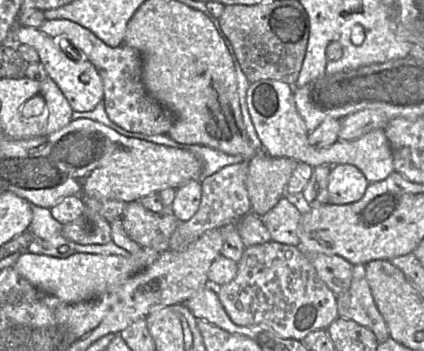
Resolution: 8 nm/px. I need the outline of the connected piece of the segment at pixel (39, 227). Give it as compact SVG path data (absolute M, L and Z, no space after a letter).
M31 204L32 221L29 231L33 235L27 250L32 254L47 255L65 259L74 254L97 254L129 256L130 253L112 241L105 245L80 245L66 239L62 234L63 225L55 220L48 208Z

